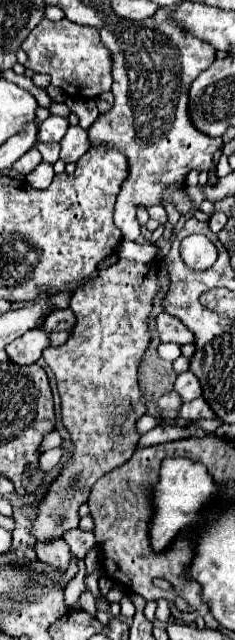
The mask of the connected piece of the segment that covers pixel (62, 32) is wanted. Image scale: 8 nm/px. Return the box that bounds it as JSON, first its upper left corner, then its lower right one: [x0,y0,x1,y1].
[21,18,111,98]

